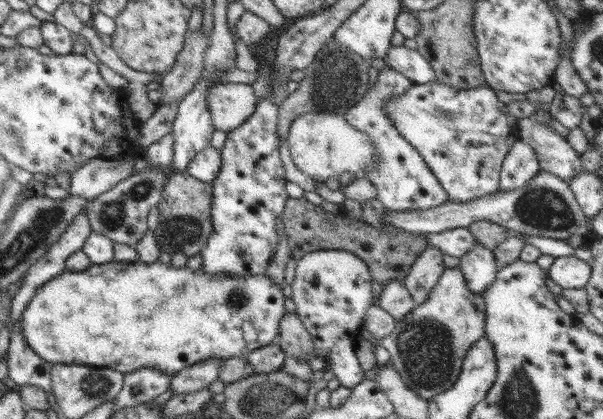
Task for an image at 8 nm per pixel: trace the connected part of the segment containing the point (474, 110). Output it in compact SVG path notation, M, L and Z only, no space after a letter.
M438 81L415 83L402 96L390 99L385 104L385 111L396 130L418 150L432 174L445 188L450 201L466 203L499 190L504 158L519 140L518 127L515 116L509 113L506 104L496 97L496 91L487 84L476 88L455 89Z

